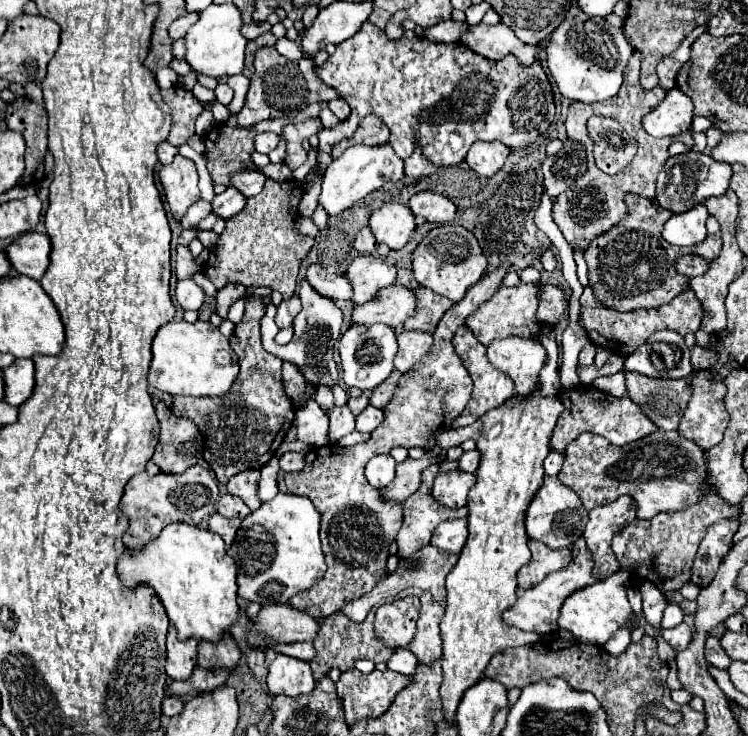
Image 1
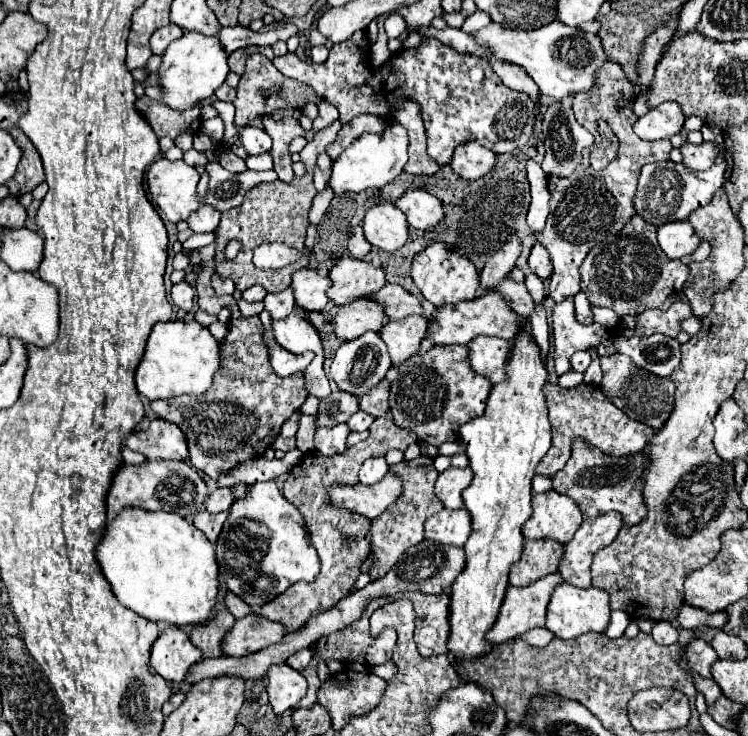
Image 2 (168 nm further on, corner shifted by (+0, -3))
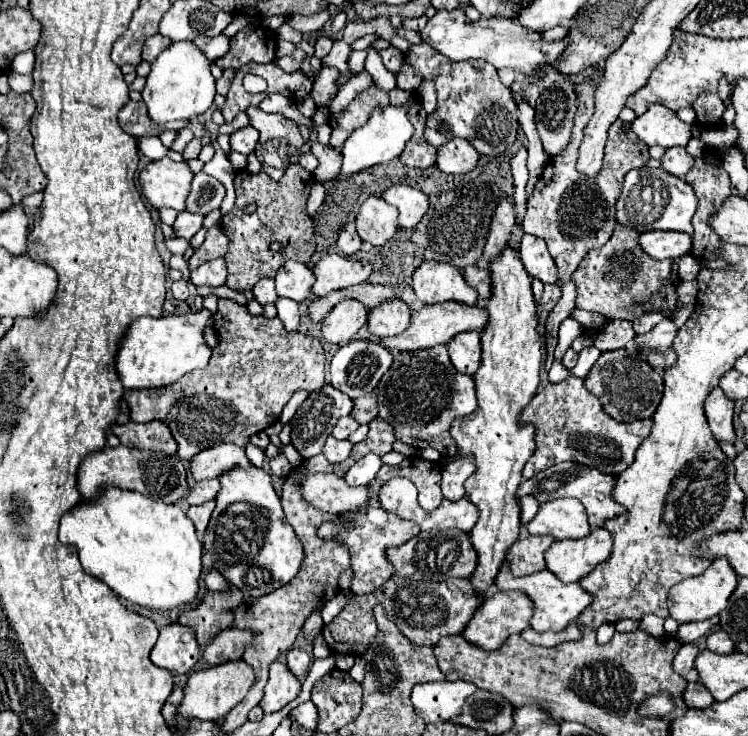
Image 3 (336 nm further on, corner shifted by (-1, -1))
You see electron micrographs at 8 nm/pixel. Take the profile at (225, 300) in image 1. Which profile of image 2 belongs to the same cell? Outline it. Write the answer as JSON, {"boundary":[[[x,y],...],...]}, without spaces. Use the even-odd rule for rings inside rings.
{"boundary":[[[211,276],[211,286],[217,292],[217,296],[225,296],[225,294],[233,294],[235,292],[235,284],[229,278],[221,278],[221,276]]]}

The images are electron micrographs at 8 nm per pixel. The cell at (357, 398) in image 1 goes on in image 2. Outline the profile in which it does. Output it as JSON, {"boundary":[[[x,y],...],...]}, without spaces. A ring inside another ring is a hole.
{"boundary":[[[333,390],[327,398],[319,400],[317,406],[317,428],[329,428],[345,422],[351,414],[359,410],[359,402],[353,394],[345,394],[343,390]]]}

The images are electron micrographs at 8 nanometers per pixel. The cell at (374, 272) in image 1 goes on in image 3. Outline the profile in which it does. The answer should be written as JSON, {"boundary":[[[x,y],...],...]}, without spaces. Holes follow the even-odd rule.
{"boundary":[[[328,254],[320,258],[320,262],[312,268],[312,272],[316,276],[312,292],[316,296],[328,296],[332,290],[342,290],[366,282],[368,276],[374,272],[374,268],[372,264],[362,264],[348,256]]]}

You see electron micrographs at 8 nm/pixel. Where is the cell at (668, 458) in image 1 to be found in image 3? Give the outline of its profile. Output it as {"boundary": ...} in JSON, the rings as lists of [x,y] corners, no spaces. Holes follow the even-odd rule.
{"boundary":[[[562,462],[558,466],[552,466],[552,468],[546,468],[546,470],[538,472],[530,480],[524,480],[518,488],[518,498],[526,496],[526,494],[534,494],[538,502],[546,502],[546,500],[554,500],[554,498],[566,498],[566,496],[576,498],[584,504],[584,508],[588,512],[590,526],[598,528],[606,520],[622,516],[622,514],[628,512],[622,504],[618,504],[614,500],[614,486],[616,486],[616,476],[614,474],[604,474],[596,468],[590,468],[590,466],[584,466],[584,464],[578,464],[578,462]]]}

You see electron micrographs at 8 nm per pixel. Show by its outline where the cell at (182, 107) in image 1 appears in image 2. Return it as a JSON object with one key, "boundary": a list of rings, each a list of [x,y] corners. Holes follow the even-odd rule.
{"boundary":[[[143,96],[135,102],[135,108],[149,122],[149,126],[153,128],[157,138],[163,138],[163,136],[175,138],[183,132],[189,132],[189,124],[185,122],[183,112],[171,110],[171,108],[163,106],[161,102],[153,102],[151,98]]]}

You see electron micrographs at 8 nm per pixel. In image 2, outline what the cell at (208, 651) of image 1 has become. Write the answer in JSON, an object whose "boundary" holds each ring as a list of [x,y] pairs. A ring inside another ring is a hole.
{"boundary":[[[221,608],[211,618],[211,622],[205,622],[205,624],[201,624],[189,632],[191,642],[197,648],[201,648],[203,658],[215,658],[215,656],[223,654],[221,652],[221,640],[231,630],[233,622],[235,622],[235,618],[231,616],[231,612],[227,608]]]}

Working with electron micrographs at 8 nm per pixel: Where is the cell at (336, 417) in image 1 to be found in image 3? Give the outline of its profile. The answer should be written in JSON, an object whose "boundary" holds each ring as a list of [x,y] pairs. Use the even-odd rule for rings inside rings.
{"boundary":[[[328,436],[326,438],[326,444],[324,444],[324,456],[330,460],[330,462],[342,462],[350,456],[350,450],[352,450],[352,444],[348,440],[336,440],[334,436]]]}

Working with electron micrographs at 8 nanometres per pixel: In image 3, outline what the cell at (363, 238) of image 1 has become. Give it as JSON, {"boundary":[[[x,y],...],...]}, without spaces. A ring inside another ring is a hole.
{"boundary":[[[354,222],[346,224],[346,228],[340,232],[336,244],[338,244],[338,248],[340,248],[344,254],[348,254],[348,256],[354,256],[356,252],[360,252],[362,240],[360,240],[360,236],[358,236],[358,232],[356,232],[356,224],[354,224]]]}

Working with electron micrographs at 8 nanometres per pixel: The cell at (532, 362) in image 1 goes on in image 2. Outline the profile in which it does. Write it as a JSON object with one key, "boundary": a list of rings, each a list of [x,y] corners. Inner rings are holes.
{"boundary":[[[481,336],[473,338],[473,342],[469,342],[467,348],[469,348],[469,364],[477,374],[485,376],[493,384],[505,378],[505,362],[511,352],[511,342]]]}

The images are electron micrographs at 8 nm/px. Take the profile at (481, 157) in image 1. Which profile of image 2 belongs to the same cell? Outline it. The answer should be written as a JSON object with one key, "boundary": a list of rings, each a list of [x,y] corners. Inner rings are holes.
{"boundary":[[[465,142],[457,146],[449,166],[453,172],[465,180],[477,180],[485,176],[495,164],[495,154],[481,146],[479,142]]]}

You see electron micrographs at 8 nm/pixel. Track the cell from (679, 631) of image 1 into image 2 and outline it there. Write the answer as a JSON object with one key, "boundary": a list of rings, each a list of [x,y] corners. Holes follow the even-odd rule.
{"boundary":[[[663,620],[653,624],[651,636],[653,636],[653,640],[655,640],[657,644],[665,644],[665,646],[677,642],[677,630],[675,630],[669,622],[663,622]]]}

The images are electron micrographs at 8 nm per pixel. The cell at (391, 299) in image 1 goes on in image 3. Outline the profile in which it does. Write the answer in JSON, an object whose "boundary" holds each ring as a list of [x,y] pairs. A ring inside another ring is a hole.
{"boundary":[[[346,300],[332,308],[322,322],[322,336],[330,344],[348,344],[356,338],[360,328],[368,324],[368,310],[358,300]]]}

